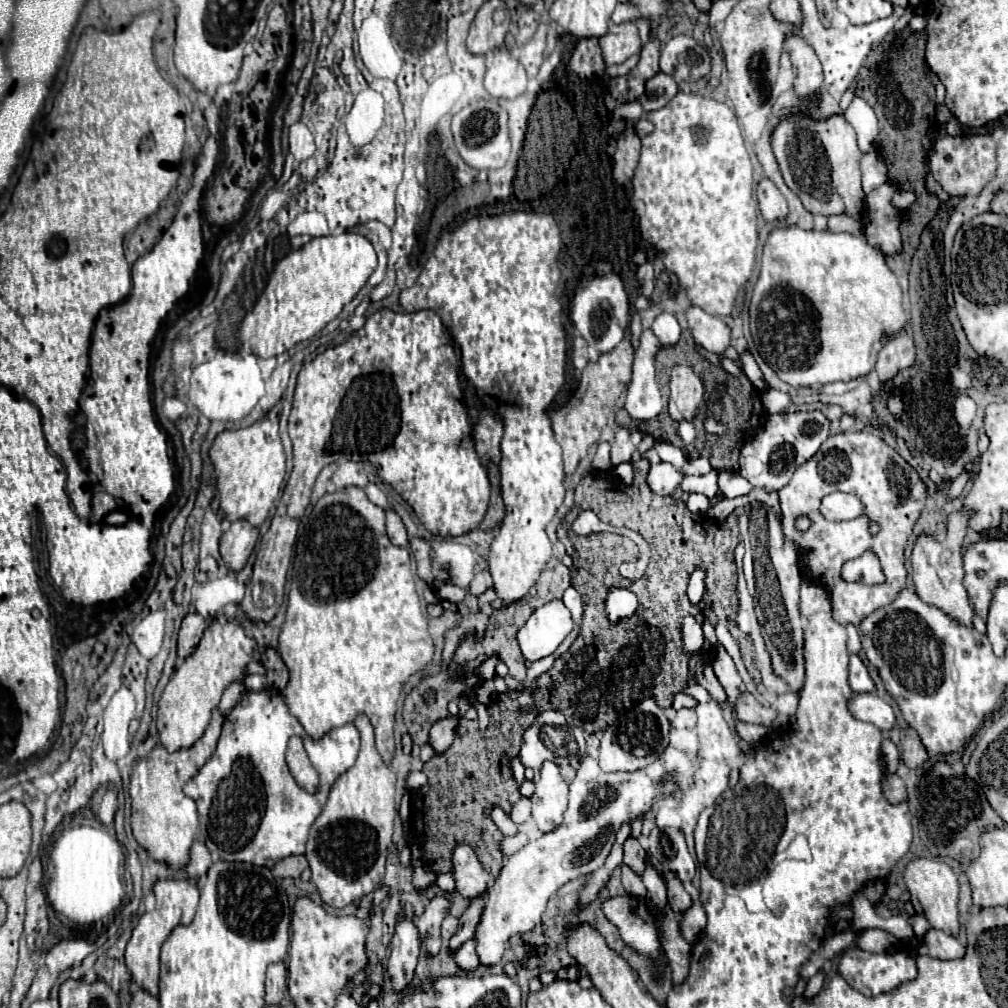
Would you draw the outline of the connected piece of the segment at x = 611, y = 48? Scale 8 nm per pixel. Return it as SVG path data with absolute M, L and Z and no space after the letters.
M630 21L610 27L608 33L600 37L600 47L602 47L606 65L624 63L628 57L640 53L640 49L642 49L638 27Z

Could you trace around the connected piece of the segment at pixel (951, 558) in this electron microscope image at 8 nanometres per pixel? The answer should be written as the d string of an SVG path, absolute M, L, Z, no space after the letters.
M961 509L955 512L954 516L949 516L951 522L955 524L951 526L951 535L940 543L928 535L920 535L912 551L912 571L914 571L912 579L916 585L916 595L924 603L938 607L940 611L950 615L956 623L966 627L972 627L972 617L974 617L974 611L970 609L970 603L968 603L966 589L962 585L963 541L970 517L972 517L972 511Z

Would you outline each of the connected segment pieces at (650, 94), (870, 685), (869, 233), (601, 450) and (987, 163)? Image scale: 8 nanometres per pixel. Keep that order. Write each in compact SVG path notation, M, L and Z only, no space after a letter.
M660 71L658 75L646 81L646 93L640 97L640 105L644 107L644 111L662 109L676 93L678 93L678 85L674 77Z
M850 655L850 687L854 693L874 693L874 681L860 659L860 655Z
M884 183L866 197L866 211L864 211L864 235L870 245L880 247L882 253L894 255L902 249L900 241L900 219L898 211L892 207L892 185Z
M609 443L600 444L597 448L591 468L594 471L606 471L611 468L610 463L611 445Z
M962 135L962 137L942 137L934 143L930 157L930 171L942 189L950 195L978 197L986 183L996 177L996 143L990 135Z

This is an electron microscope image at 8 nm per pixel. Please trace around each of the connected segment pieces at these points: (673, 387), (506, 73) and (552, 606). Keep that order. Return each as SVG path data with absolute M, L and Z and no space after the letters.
M688 365L671 369L669 387L668 412L678 423L694 419L705 406L703 383Z
M508 49L490 51L486 55L484 87L494 99L516 99L526 91L526 85L526 71Z
M554 599L532 613L526 625L518 631L522 655L528 661L538 661L556 651L556 647L574 629L572 615L562 599Z

